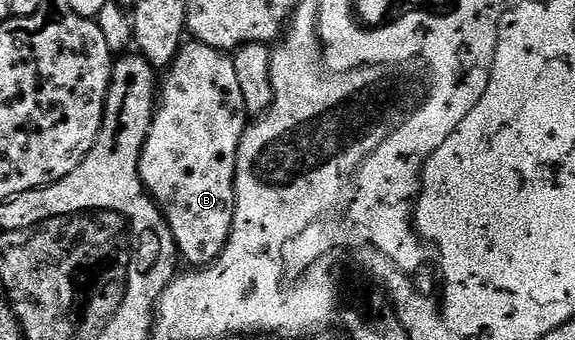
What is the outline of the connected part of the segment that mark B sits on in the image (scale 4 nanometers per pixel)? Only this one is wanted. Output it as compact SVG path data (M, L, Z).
M187 41L179 50L178 55L174 58L174 62L165 71L166 79L160 82L160 97L156 102L154 119L150 125L150 131L146 137L146 143L142 149L142 154L138 158L138 171L142 177L142 186L146 189L147 194L154 199L159 210L162 211L166 222L170 226L170 231L174 237L174 245L177 253L187 263L190 268L205 268L211 266L220 256L220 252L226 247L226 241L230 235L232 228L232 220L234 219L234 177L236 176L236 156L240 148L240 140L244 136L248 125L248 115L246 113L246 105L244 104L244 96L240 96L240 80L236 76L236 68L234 67L233 57L229 53L212 48L203 42Z

